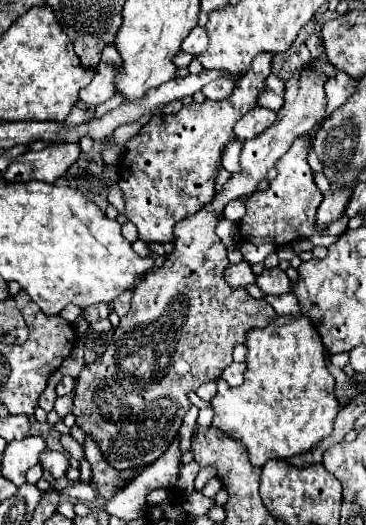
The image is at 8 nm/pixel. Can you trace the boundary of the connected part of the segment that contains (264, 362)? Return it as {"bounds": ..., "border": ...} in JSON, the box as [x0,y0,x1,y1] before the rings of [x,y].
{"bounds":[211,314,339,466],"border":[[[303,314],[277,316],[273,322],[269,322],[269,326],[249,330],[245,346],[245,382],[233,388],[221,378],[217,381],[217,396],[211,400],[211,406],[215,410],[211,426],[221,428],[225,434],[241,440],[249,450],[253,466],[263,466],[267,460],[273,458],[287,460],[291,456],[311,450],[311,446],[331,434],[333,420],[339,412],[339,402],[335,398],[335,378],[327,370],[327,354],[313,322],[309,320],[309,316]]]}

